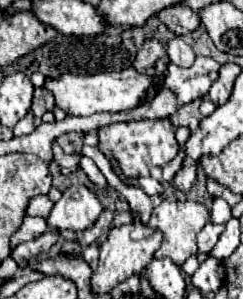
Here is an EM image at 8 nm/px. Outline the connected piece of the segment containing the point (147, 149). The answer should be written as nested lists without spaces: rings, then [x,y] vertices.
[[[166,118],[156,120],[130,120],[130,122],[114,122],[108,126],[102,126],[98,130],[98,144],[96,148],[112,162],[116,160],[122,174],[128,178],[138,176],[150,176],[156,168],[166,166],[174,156],[178,154],[180,146],[174,138],[174,126]]]

